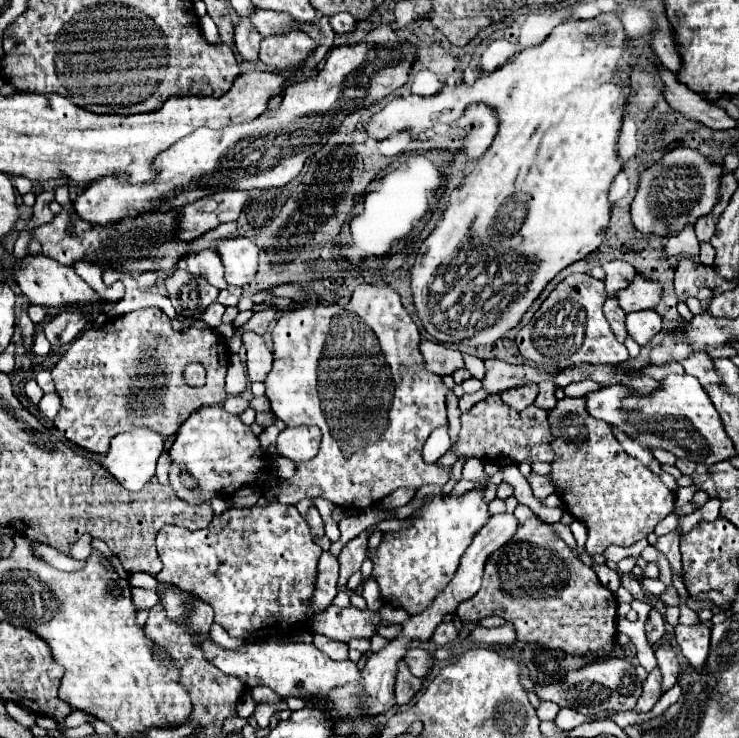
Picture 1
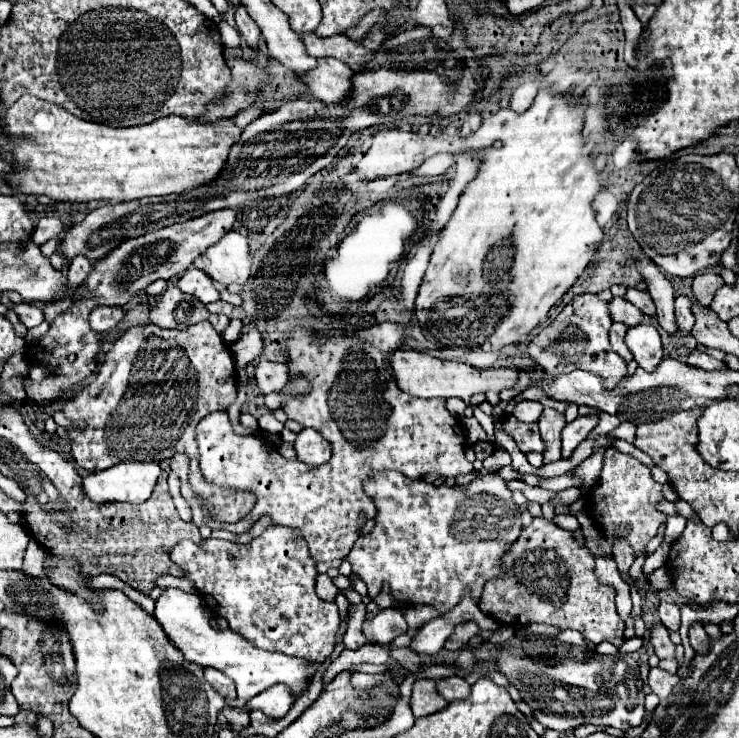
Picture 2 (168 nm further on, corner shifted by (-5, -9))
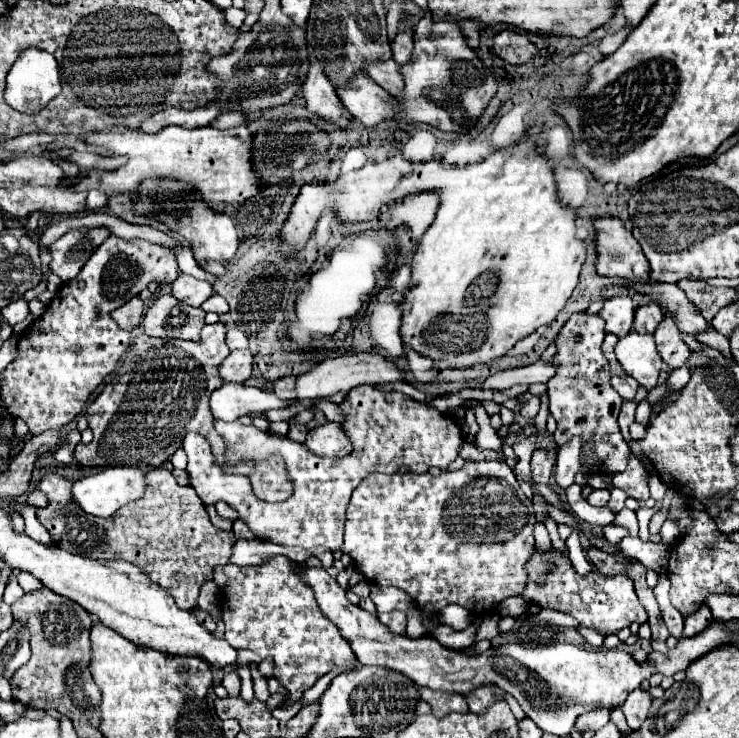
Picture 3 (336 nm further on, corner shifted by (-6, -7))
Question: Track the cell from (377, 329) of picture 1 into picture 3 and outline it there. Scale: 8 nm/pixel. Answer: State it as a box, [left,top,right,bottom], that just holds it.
[182,384,464,550]

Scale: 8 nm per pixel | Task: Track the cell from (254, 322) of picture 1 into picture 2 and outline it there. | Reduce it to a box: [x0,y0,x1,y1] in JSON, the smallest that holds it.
[231,330,263,370]

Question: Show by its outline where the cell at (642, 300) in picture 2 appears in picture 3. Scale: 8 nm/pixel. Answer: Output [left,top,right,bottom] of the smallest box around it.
[634,304,664,332]

